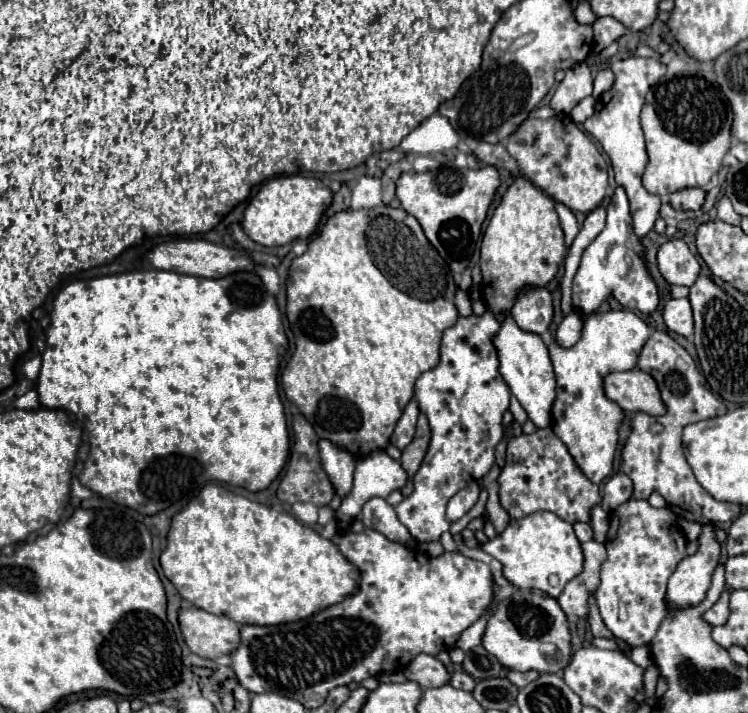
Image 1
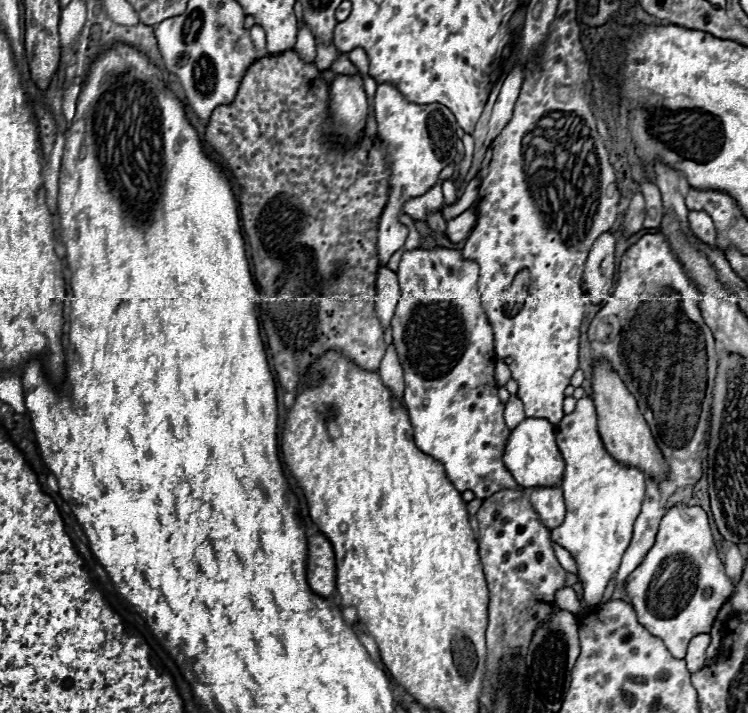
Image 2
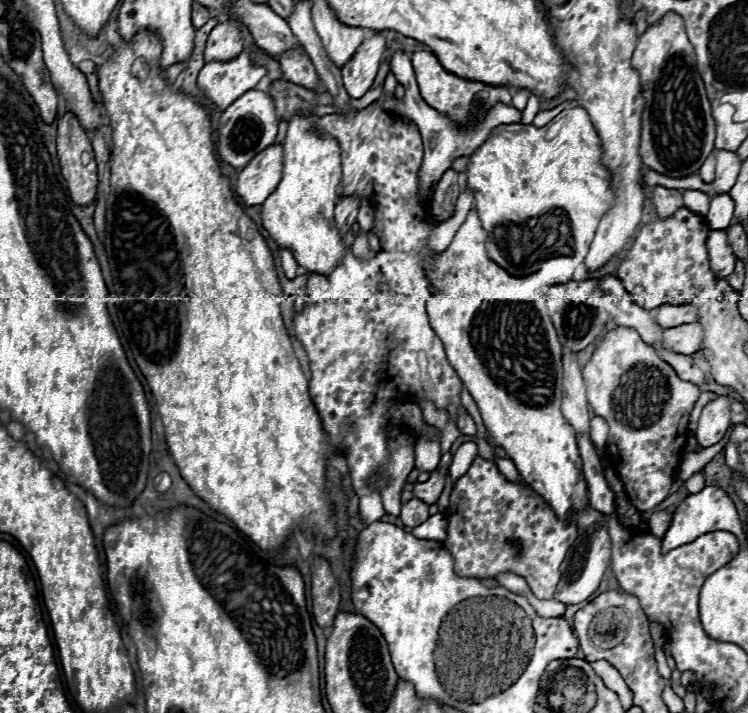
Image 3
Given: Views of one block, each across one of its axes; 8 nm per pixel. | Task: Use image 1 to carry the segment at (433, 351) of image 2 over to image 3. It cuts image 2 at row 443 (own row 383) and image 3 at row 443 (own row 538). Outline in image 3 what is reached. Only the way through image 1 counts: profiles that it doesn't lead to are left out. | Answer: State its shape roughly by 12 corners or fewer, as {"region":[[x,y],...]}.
{"region":[[418,436],[414,454],[420,472],[440,462],[440,444]]}

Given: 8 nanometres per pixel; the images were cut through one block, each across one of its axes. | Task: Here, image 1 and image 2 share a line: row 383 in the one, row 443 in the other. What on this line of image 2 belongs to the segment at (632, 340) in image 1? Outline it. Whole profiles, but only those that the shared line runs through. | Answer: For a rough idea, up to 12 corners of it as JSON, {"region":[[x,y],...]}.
{"region":[[594,404],[556,426],[566,516],[552,530],[596,606],[646,474],[606,452]]}

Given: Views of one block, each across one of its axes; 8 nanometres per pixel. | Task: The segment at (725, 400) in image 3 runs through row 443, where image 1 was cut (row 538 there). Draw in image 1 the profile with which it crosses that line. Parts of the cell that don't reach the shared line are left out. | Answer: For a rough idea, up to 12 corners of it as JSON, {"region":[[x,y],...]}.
{"region":[[704,524],[696,554],[668,580],[668,608],[704,600],[722,546]]}

